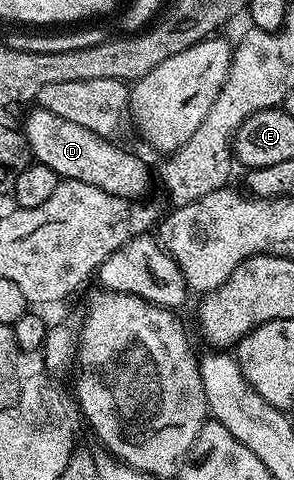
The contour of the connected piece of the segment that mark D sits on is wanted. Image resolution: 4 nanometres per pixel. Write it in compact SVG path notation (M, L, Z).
M35 106L30 109L27 120L22 121L23 133L27 145L31 148L32 157L38 163L49 166L57 175L65 180L85 182L89 186L97 186L97 190L105 190L105 194L113 194L119 198L138 200L146 197L146 192L153 184L153 172L139 156L110 144L108 137L93 134L93 130L85 130L85 126L77 126L77 122L69 122L65 118L57 118L49 110Z

